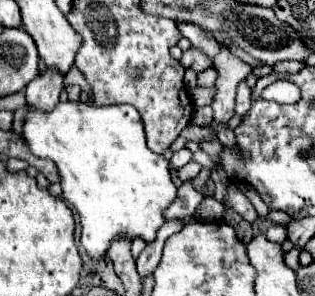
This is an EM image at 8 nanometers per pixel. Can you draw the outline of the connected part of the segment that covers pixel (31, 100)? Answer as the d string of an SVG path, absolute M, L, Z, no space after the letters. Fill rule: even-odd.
M48 70L44 74L36 76L24 90L26 104L30 108L50 112L58 104L58 96L60 96L60 90L64 86L62 80L64 80L62 74L48 72Z

